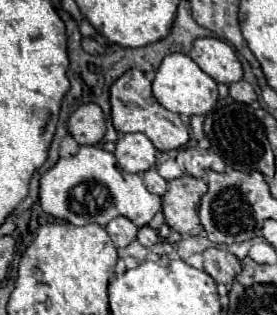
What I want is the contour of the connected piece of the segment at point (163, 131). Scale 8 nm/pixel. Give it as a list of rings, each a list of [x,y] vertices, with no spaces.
[[[142,71],[124,73],[110,89],[110,105],[112,105],[112,125],[120,133],[144,133],[158,151],[178,149],[188,143],[188,127],[182,123],[178,113],[162,107],[152,95],[152,83],[146,79]]]

